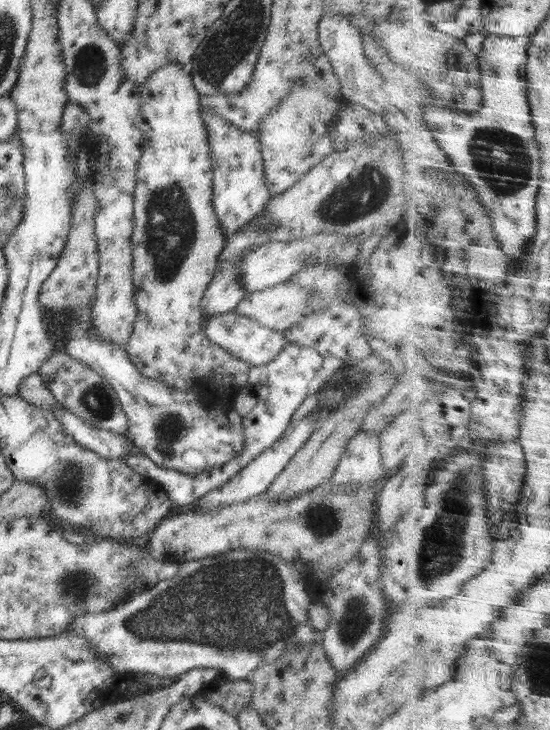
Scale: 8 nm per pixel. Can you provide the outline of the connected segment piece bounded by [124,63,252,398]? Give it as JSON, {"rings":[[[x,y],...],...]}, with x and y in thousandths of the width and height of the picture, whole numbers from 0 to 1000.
{"rings":[[[305,86],[273,100],[253,119],[255,163],[249,174],[264,189],[247,238],[244,263],[244,412],[251,433],[240,447],[240,460],[225,477],[235,493],[267,518],[280,518],[313,533],[358,537],[373,544],[425,544],[451,532],[458,501],[404,479],[367,455],[369,430],[364,423],[371,397],[385,386],[396,364],[396,351],[407,340],[407,316],[385,281],[387,225],[382,197],[364,151],[365,129],[353,119],[349,103],[335,99],[327,86]]]}

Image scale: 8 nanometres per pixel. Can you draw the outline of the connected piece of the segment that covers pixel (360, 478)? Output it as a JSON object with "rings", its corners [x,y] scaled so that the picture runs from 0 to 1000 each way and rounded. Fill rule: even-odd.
{"rings":[[[651,592],[642,599],[625,616],[609,641],[609,647],[596,659],[604,659],[604,664],[658,664],[669,659],[680,659],[680,666],[685,666],[687,656],[702,647],[696,640],[698,629],[691,622],[691,601],[689,595],[671,595],[671,592]]]}

